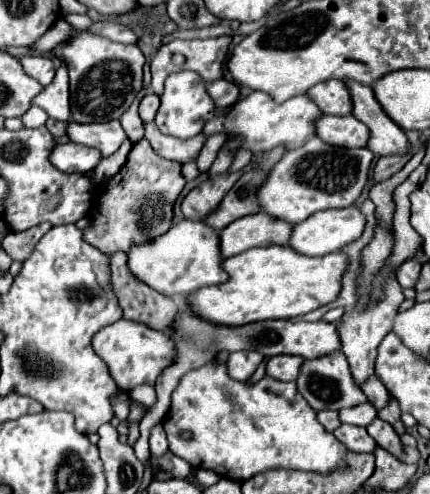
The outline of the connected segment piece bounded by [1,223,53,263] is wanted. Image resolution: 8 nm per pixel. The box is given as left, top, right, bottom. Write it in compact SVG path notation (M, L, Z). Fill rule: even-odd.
M41 223L41 225L35 225L23 233L9 233L3 241L1 241L1 247L7 251L9 257L13 257L13 261L25 261L29 257L29 253L35 249L35 245L39 243L39 239L51 229L53 225L51 223Z

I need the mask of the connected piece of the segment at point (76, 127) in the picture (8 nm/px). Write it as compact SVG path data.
M107 121L107 123L69 123L67 135L75 143L83 143L89 147L97 147L103 157L115 153L121 143L127 139L127 133L123 131L119 121Z

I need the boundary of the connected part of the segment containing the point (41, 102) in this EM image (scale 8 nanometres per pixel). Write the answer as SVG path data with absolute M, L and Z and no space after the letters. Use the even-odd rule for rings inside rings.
M61 61L55 79L51 85L47 85L35 99L33 105L43 107L49 117L59 119L59 121L69 121L69 73L67 73L67 63Z

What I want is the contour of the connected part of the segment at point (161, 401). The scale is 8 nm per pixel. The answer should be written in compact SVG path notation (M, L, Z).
M187 309L181 313L181 319L175 327L175 333L171 335L171 339L175 339L175 345L177 345L177 359L171 367L167 367L159 381L157 381L157 403L153 405L153 409L149 409L149 413L141 419L141 435L137 439L137 443L133 445L137 457L147 465L147 459L149 459L149 433L151 429L161 423L167 415L167 409L169 409L169 399L171 399L171 393L173 389L177 387L179 379L183 373L187 373L189 369L195 369L195 367L201 367L205 365L207 361L211 361L221 349L233 353L233 351L259 351L263 355L281 355L281 353L287 353L287 355L299 355L299 357L305 357L305 359L315 359L315 357L325 357L325 355L331 355L331 353L337 353L341 349L341 341L339 341L339 335L337 335L337 327L333 323L325 323L325 321L315 321L315 323L307 323L307 321L289 321L289 319L269 319L269 321L259 321L259 323L249 323L249 325L243 325L243 327L215 327L215 325L207 325L205 321L197 319L193 313L189 313Z

